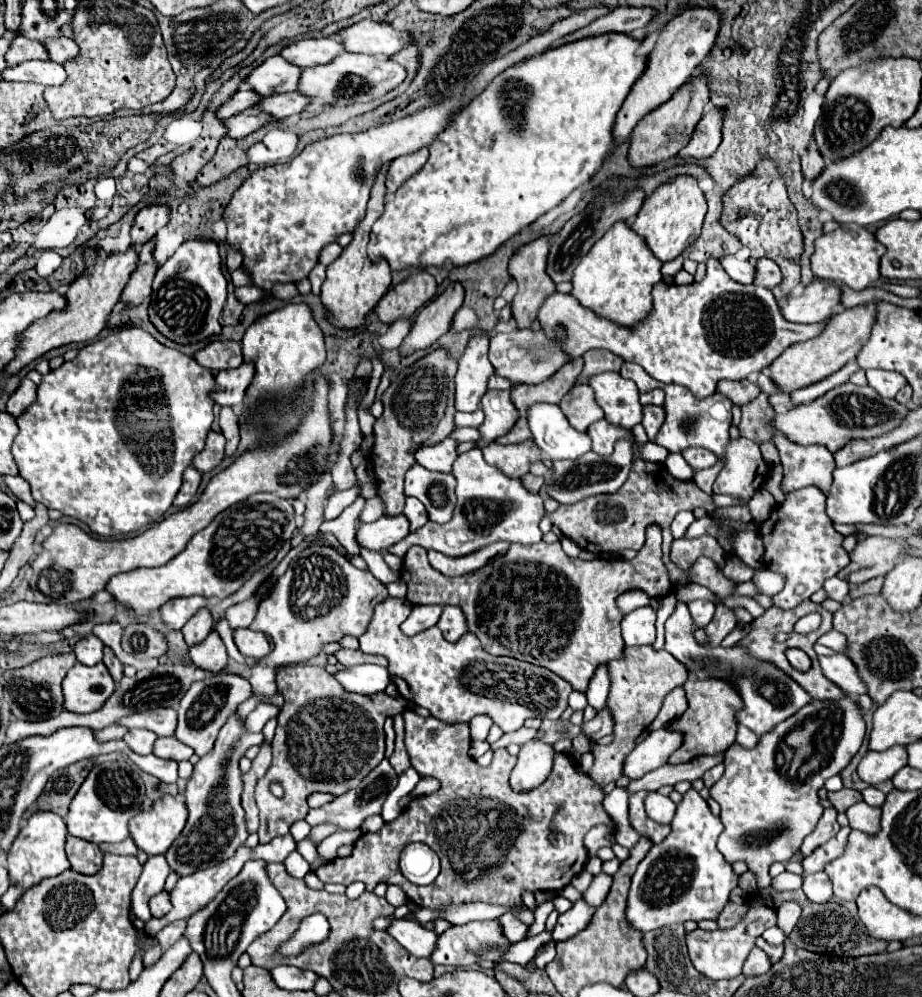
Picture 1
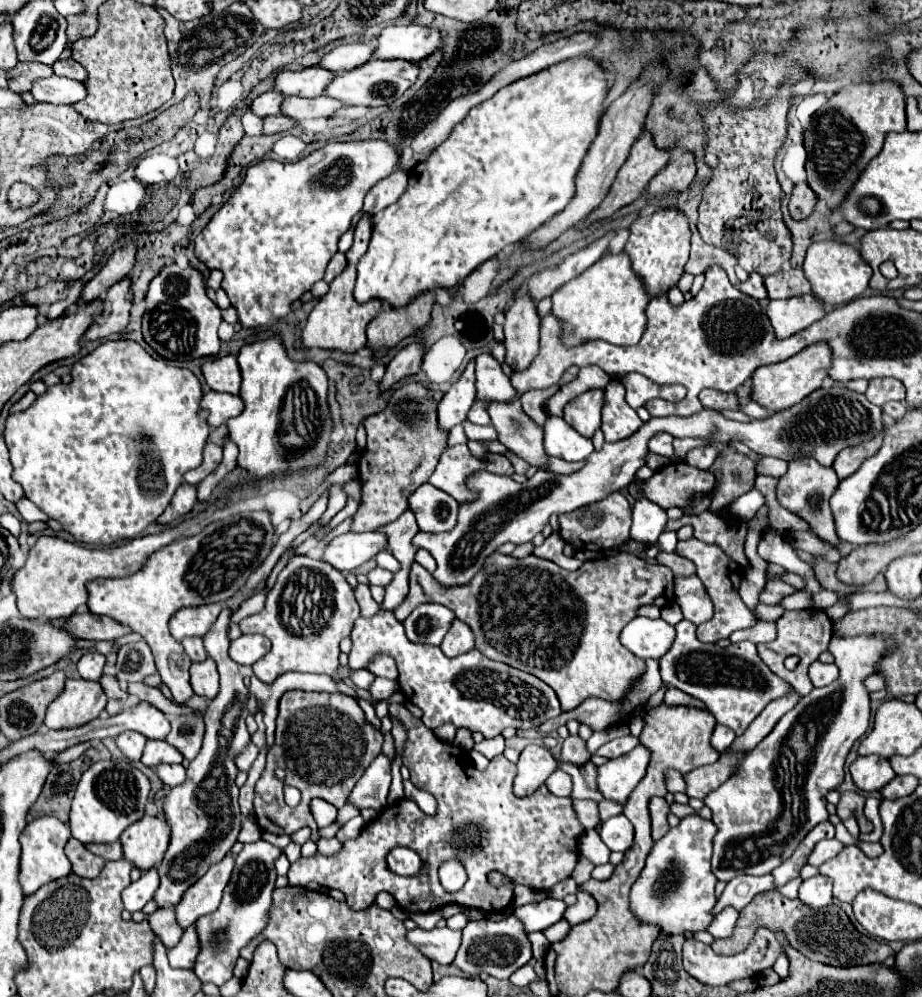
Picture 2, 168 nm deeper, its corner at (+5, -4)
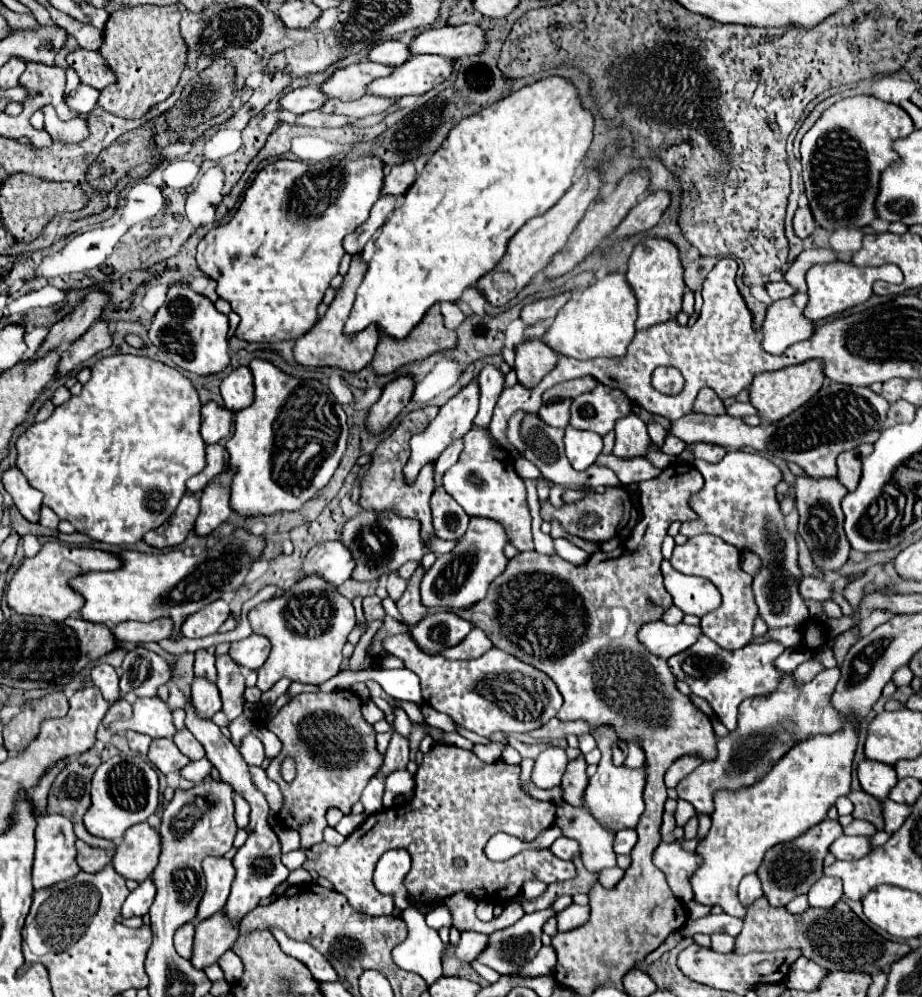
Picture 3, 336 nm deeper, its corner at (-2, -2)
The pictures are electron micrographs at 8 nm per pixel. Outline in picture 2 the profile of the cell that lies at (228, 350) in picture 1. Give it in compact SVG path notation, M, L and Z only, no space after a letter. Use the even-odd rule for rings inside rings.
M233 354L205 362L203 364L203 376L205 376L211 390L239 396L241 372L239 372L237 358Z

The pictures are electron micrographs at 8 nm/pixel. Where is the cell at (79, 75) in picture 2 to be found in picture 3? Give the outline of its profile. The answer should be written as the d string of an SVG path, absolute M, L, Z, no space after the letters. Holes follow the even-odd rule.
M80 48L72 54L68 54L66 62L68 62L70 68L76 70L82 84L88 84L96 90L102 90L102 88L106 88L108 84L114 82L112 70L108 68L108 64L104 64L104 58L96 52Z

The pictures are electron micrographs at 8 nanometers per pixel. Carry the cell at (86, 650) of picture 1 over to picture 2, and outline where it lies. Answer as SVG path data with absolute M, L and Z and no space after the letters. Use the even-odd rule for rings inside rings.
M87 652L87 654L79 660L77 670L79 670L79 674L81 674L83 680L99 682L99 678L103 676L103 666L105 666L105 656L103 656L103 654Z

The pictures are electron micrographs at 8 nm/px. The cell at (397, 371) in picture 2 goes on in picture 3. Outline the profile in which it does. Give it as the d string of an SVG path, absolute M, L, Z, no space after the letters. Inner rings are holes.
M402 374L394 378L390 384L384 386L380 400L370 408L370 416L366 420L368 430L378 434L402 412L402 408L410 402L414 392L414 378L412 374Z

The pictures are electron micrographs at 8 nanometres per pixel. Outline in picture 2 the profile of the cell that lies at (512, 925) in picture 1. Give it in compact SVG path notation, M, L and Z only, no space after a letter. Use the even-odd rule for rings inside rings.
M545 898L541 902L533 902L533 904L515 908L515 916L521 918L529 934L537 930L545 930L551 924L559 922L563 918L563 912L565 912L565 902L553 900L553 898Z

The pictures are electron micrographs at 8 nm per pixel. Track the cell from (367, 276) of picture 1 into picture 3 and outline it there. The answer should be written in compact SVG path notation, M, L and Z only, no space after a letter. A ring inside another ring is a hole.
M362 254L352 256L350 270L344 276L344 282L342 282L340 290L336 292L336 298L328 306L326 314L316 322L312 332L306 332L296 340L294 358L296 358L298 364L304 364L304 366L338 366L338 368L344 368L344 370L350 370L350 372L358 372L358 370L362 370L364 366L368 366L372 362L374 348L376 348L378 338L380 338L378 328L370 326L370 328L364 328L362 332L356 332L352 336L348 336L348 334L344 336L344 324L348 320L350 308L354 304L356 288L360 286L364 274L366 274L366 262L362 260Z

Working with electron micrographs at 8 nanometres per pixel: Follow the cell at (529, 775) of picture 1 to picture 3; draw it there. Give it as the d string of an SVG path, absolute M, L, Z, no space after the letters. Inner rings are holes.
M548 746L540 756L536 758L534 770L532 770L532 782L538 788L554 788L560 784L560 778L566 770L566 752L556 746Z

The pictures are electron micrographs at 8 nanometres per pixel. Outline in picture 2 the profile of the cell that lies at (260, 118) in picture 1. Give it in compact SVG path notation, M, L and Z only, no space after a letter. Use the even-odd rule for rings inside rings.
M279 114L279 116L267 116L263 122L263 134L275 134L275 132L287 132L291 128L295 128L297 122L289 120L287 116Z

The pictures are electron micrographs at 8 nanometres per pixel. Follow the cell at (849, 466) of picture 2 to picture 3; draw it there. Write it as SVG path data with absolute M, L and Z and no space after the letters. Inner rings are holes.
M860 444L854 450L842 452L838 456L838 480L852 492L856 490L856 484L862 474L862 460L872 454L872 444Z

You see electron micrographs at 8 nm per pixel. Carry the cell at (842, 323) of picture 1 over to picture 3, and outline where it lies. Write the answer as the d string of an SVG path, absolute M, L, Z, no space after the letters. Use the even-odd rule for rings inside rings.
M806 360L796 366L788 366L776 372L764 372L756 374L752 388L750 388L750 402L758 408L760 414L764 414L770 422L778 422L802 404L806 404L820 388L824 382L824 366L820 360Z

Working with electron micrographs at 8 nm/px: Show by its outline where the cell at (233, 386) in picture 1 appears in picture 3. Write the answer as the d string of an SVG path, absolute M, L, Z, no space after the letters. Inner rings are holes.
M212 400L206 402L202 406L202 428L200 428L206 444L214 444L226 438L230 434L232 418L234 418L234 410L224 408Z

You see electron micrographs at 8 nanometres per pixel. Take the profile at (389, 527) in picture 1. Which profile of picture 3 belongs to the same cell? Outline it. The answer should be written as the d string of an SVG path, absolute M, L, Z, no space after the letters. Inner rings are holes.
M330 540L324 544L314 546L302 566L302 576L308 574L320 574L324 580L332 584L342 584L350 578L356 562L352 558L352 552L348 546L344 546L340 540Z

